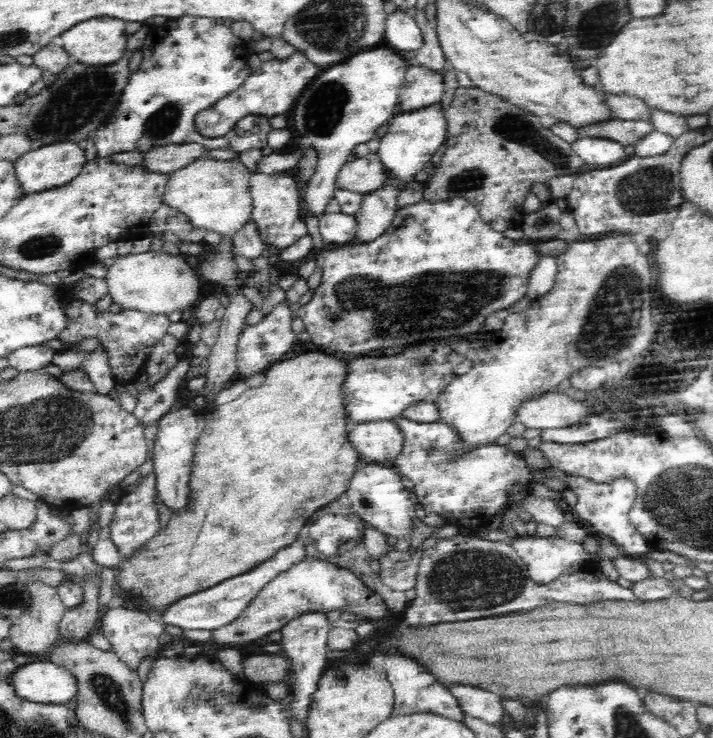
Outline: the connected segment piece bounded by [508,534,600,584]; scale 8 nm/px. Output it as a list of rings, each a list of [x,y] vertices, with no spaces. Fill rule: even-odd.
[[[535,535],[508,538],[520,559],[526,564],[529,576],[537,584],[548,584],[571,568],[581,565],[599,566],[596,558],[583,545],[562,540],[559,536]]]

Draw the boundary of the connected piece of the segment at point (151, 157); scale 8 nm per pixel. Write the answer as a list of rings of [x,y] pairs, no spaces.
[[[198,144],[156,146],[156,148],[142,153],[142,162],[138,165],[146,172],[166,175],[177,168],[186,166],[186,164],[204,153],[206,151]]]

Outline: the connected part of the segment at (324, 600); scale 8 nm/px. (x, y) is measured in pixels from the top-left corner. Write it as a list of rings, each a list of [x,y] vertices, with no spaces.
[[[302,557],[296,564],[290,565],[285,572],[280,572],[258,594],[258,597],[242,612],[242,616],[219,630],[212,631],[209,643],[216,649],[246,646],[258,641],[272,632],[279,631],[290,617],[306,611],[350,610],[358,618],[366,621],[378,620],[386,615],[389,609],[378,595],[362,587],[362,583],[346,568],[341,568],[329,561],[312,557]]]

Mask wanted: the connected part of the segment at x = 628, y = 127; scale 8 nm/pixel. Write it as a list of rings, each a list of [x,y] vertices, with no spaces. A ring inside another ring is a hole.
[[[613,115],[604,120],[596,120],[592,124],[580,124],[572,127],[576,141],[588,137],[610,138],[624,146],[635,145],[640,138],[653,129],[646,118],[622,120]]]

